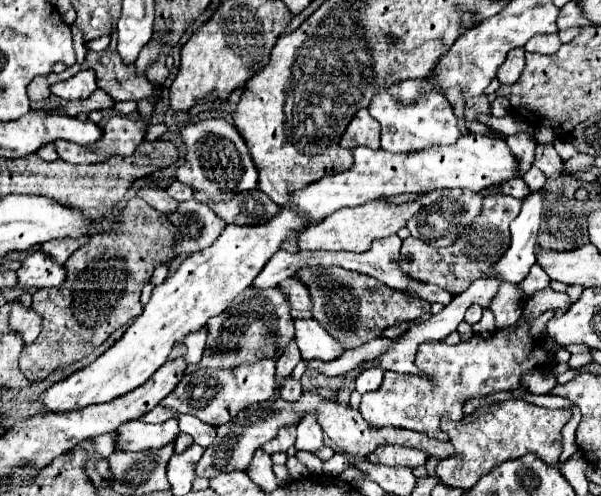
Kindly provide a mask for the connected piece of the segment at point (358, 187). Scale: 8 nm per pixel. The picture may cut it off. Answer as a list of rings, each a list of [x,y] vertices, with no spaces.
[[[467,134],[451,146],[429,146],[413,152],[385,152],[383,148],[371,150],[365,146],[353,148],[353,166],[343,172],[327,174],[321,180],[291,192],[291,204],[281,206],[273,220],[255,226],[227,224],[221,236],[205,250],[187,256],[179,268],[159,284],[151,300],[145,304],[141,316],[127,328],[127,332],[107,348],[89,366],[73,372],[61,382],[51,384],[35,402],[43,412],[69,412],[81,410],[91,404],[115,400],[137,386],[145,384],[151,374],[167,362],[171,348],[183,342],[189,332],[199,330],[211,316],[223,312],[233,298],[249,288],[269,258],[281,250],[281,244],[295,232],[309,224],[317,224],[329,214],[345,206],[359,206],[369,200],[389,198],[397,194],[421,194],[435,188],[469,188],[479,192],[491,184],[505,182],[515,176],[517,164],[505,140]]]

